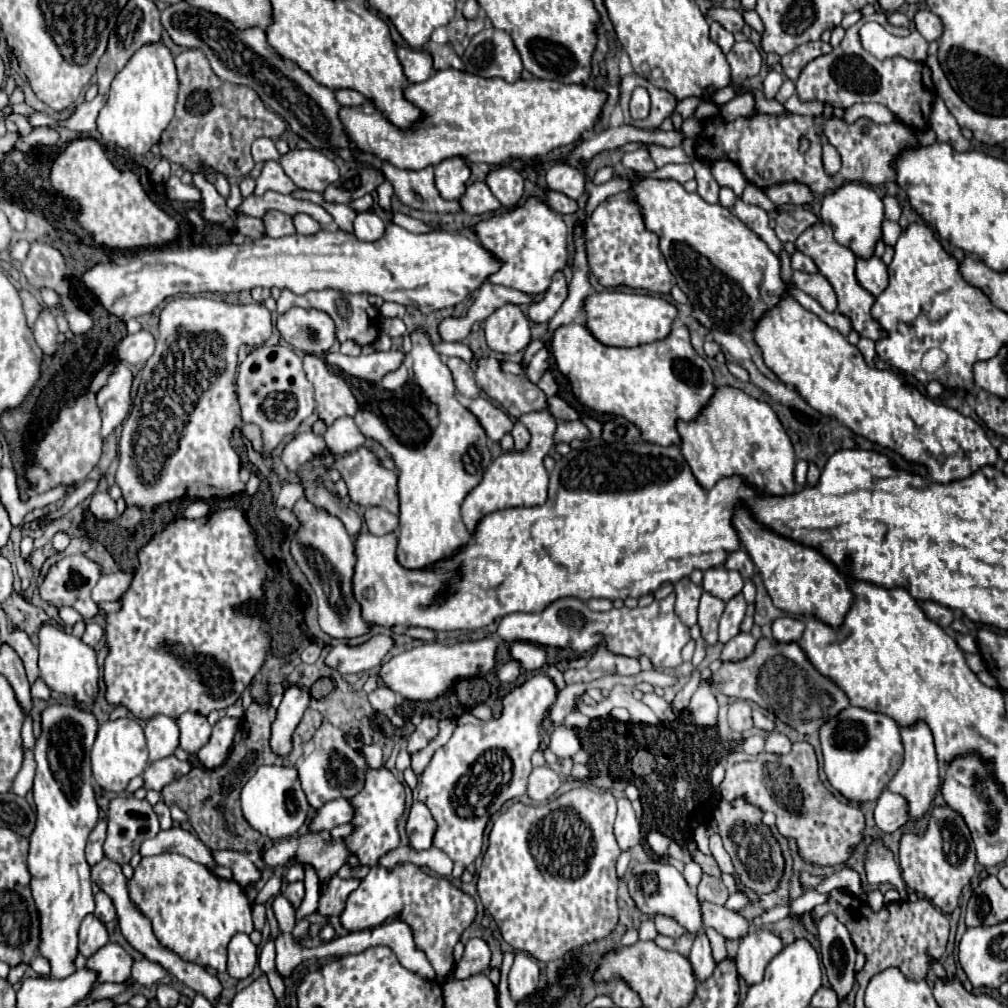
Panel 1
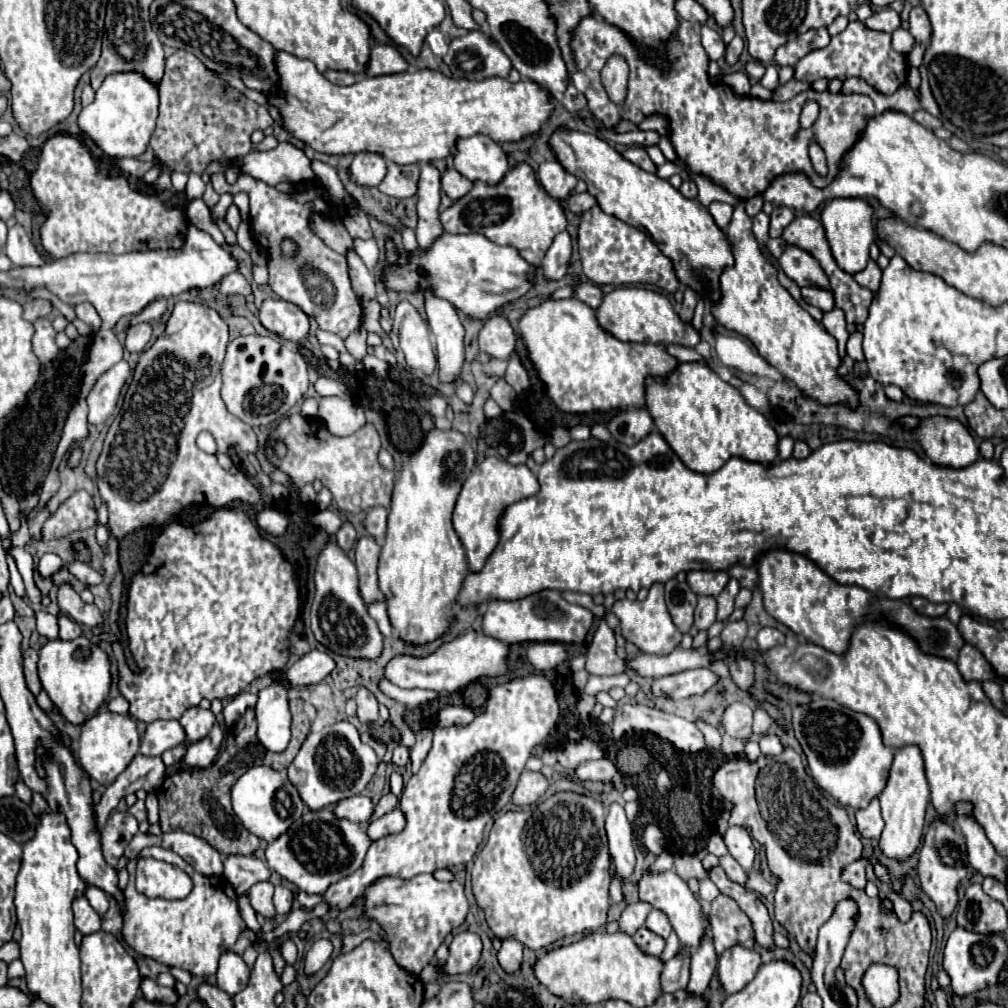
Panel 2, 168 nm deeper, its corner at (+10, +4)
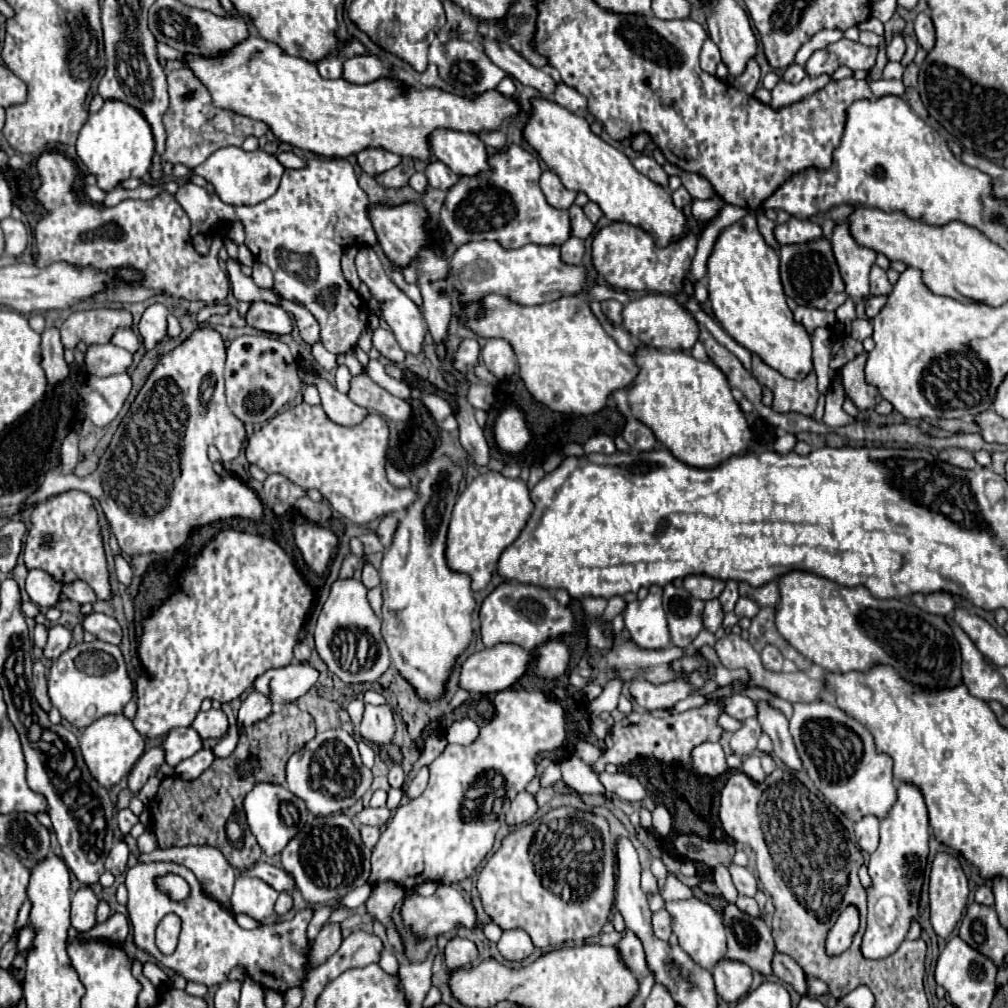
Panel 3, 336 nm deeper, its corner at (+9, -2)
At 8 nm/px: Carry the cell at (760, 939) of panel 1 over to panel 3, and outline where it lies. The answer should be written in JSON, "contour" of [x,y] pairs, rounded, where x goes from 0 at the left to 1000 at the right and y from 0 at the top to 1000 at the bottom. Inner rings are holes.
{"contour":[[[715,951],[707,961],[709,981],[713,989],[721,995],[731,995],[745,981],[747,963],[739,955],[731,955],[725,951]]]}

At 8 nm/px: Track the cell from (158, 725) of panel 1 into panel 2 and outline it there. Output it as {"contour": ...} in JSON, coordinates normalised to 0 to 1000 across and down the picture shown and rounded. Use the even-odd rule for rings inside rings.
{"contour":[[[151,715],[147,717],[141,733],[139,733],[139,747],[141,749],[161,749],[165,743],[183,737],[183,723],[177,715]]]}

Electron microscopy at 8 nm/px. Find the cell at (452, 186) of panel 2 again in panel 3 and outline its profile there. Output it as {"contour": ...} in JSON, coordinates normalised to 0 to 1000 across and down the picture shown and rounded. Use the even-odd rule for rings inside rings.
{"contour":[[[428,160],[422,168],[422,174],[424,174],[424,180],[426,180],[426,186],[434,186],[434,188],[439,188],[443,189],[447,184],[453,182],[453,174],[449,174],[449,170],[445,170],[445,166],[441,166],[441,162],[438,160]]]}

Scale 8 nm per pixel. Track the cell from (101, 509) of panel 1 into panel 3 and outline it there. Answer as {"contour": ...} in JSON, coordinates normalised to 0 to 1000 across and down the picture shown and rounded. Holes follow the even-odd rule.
{"contour":[[[64,487],[33,503],[23,557],[29,566],[43,564],[63,580],[76,574],[84,576],[100,596],[110,596],[112,592],[96,507],[92,503],[92,495],[82,487]]]}

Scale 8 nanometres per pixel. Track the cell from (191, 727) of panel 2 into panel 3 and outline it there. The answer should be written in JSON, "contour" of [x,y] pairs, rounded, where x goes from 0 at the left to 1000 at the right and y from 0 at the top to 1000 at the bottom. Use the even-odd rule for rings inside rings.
{"contour":[[[207,703],[207,705],[197,705],[193,715],[189,717],[189,721],[201,731],[201,733],[209,733],[209,731],[215,731],[219,733],[225,723],[227,723],[227,715],[225,715],[225,709],[221,705],[215,705],[215,703]]]}

